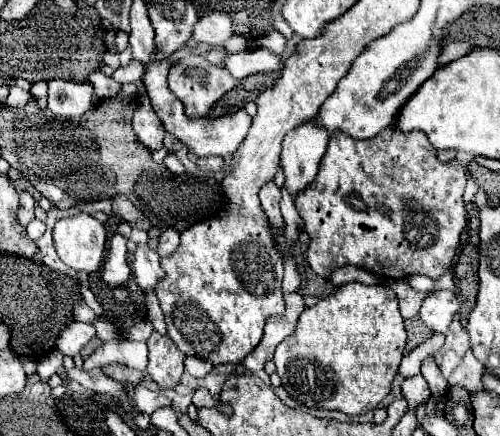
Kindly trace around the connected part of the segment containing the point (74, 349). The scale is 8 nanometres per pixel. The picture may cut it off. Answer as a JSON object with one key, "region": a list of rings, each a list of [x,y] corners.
{"region":[[[73,322],[71,326],[67,326],[59,340],[57,340],[57,348],[67,354],[67,356],[77,356],[81,352],[81,348],[91,340],[95,338],[97,332],[95,332],[95,326],[93,324],[83,324],[83,322]]]}

